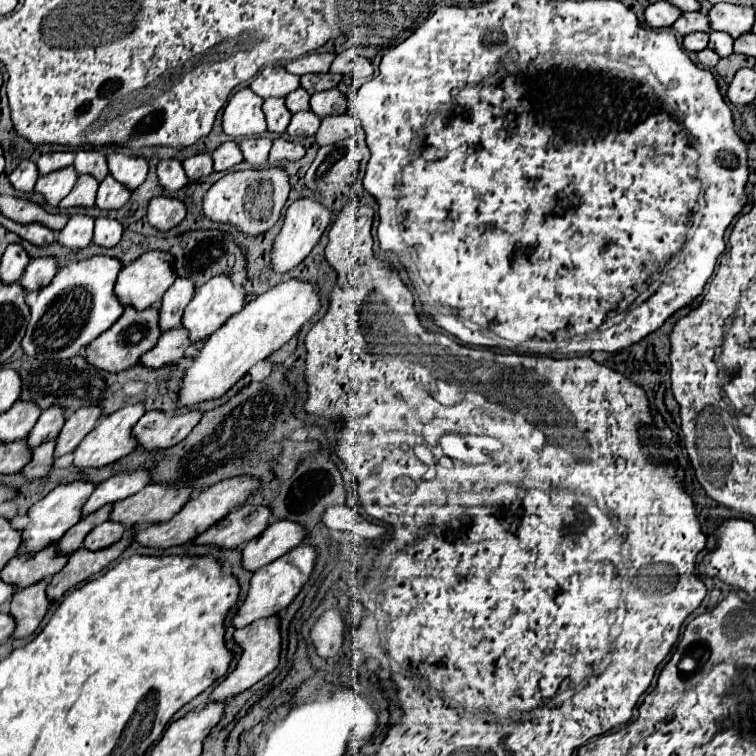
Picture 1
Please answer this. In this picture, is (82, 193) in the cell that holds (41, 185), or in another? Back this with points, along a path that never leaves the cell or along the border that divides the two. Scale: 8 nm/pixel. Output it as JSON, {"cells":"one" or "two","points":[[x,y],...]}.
{"cells":"two","points":[[58,206],[60,201],[72,191],[78,176]]}

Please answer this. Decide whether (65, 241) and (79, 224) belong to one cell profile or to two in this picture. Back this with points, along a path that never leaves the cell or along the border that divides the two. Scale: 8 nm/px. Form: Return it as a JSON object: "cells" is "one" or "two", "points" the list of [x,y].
{"cells":"one","points":[[67,233]]}

